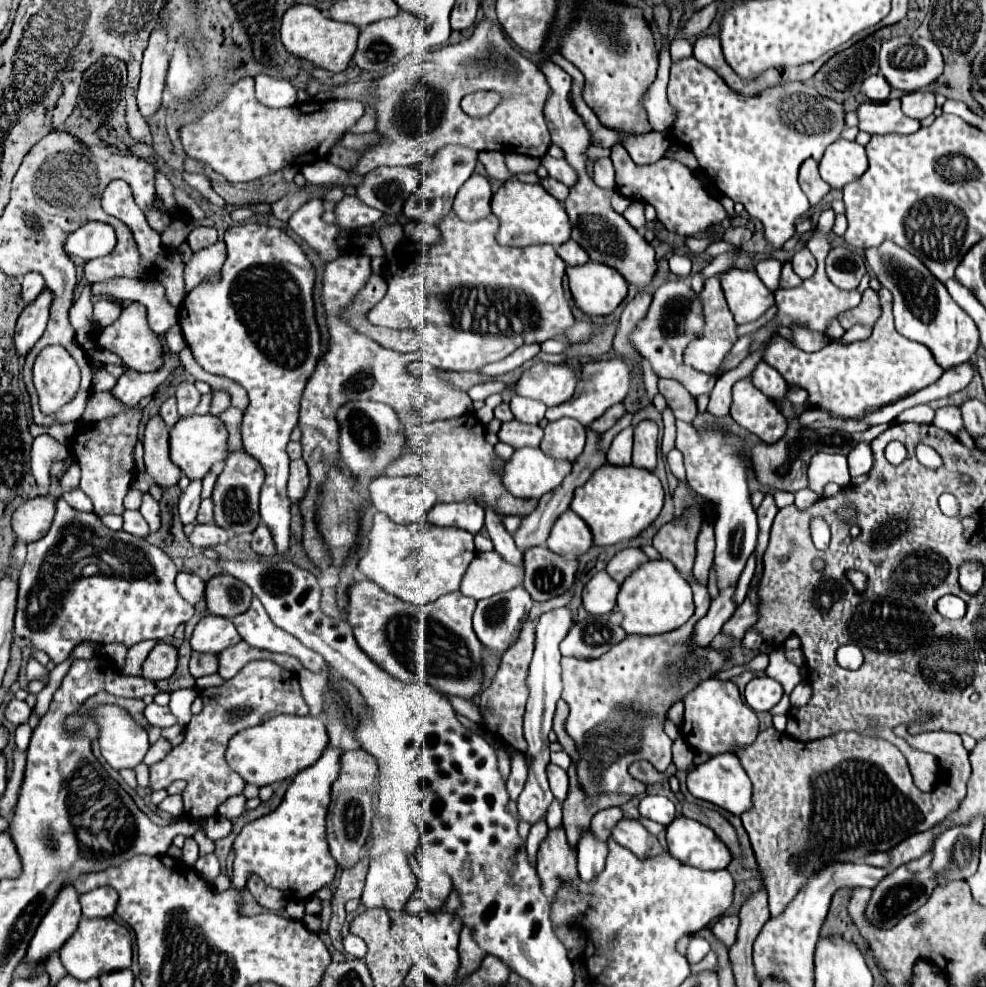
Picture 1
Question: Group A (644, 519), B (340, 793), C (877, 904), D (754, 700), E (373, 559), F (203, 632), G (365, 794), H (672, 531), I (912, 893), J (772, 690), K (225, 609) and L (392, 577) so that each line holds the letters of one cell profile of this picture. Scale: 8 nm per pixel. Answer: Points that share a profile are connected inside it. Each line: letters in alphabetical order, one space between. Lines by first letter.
A
B G
C I
D J
E L
F
H
K

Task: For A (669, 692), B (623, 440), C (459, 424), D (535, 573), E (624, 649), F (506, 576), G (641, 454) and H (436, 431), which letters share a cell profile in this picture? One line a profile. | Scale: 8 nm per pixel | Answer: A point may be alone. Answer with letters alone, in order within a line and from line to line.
A E
B
C H
D
F
G

